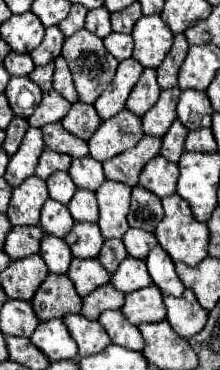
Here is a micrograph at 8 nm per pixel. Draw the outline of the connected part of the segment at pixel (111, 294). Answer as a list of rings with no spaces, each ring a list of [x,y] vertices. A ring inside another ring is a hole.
[[[105,284],[97,290],[93,290],[89,296],[83,298],[81,314],[87,320],[97,320],[97,316],[105,310],[119,310],[125,302],[125,294],[115,290],[111,284]]]

